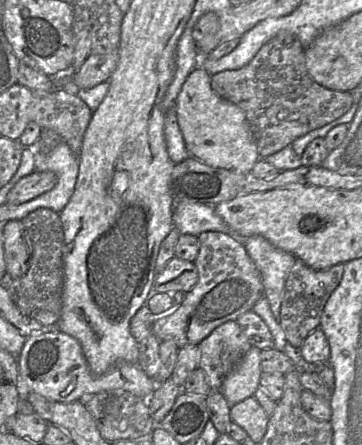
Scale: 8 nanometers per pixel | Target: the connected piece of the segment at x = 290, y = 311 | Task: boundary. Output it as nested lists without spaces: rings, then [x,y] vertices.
[[[296,258],[285,284],[279,318],[285,337],[292,346],[300,348],[308,335],[320,328],[325,304],[342,280],[343,272],[344,264],[336,264],[324,270],[315,270]]]

